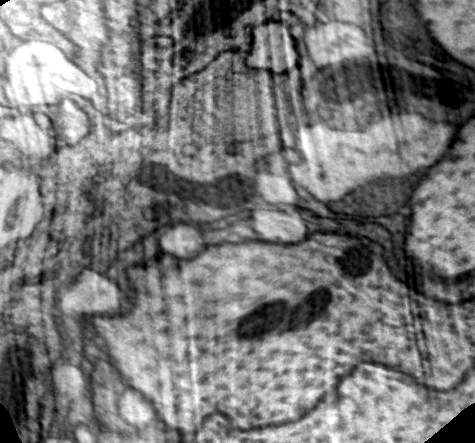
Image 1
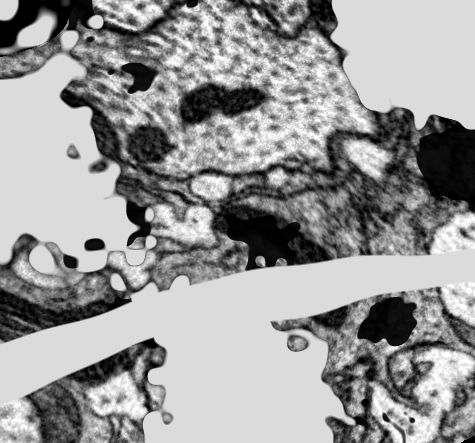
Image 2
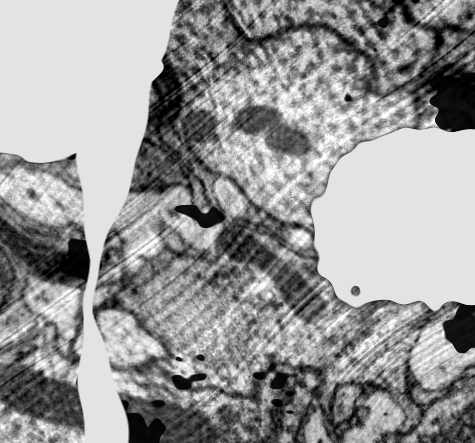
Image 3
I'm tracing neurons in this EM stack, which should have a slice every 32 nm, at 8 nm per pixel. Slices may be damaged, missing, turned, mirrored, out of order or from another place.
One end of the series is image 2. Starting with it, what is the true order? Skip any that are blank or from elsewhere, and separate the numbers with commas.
2, 3, 1

